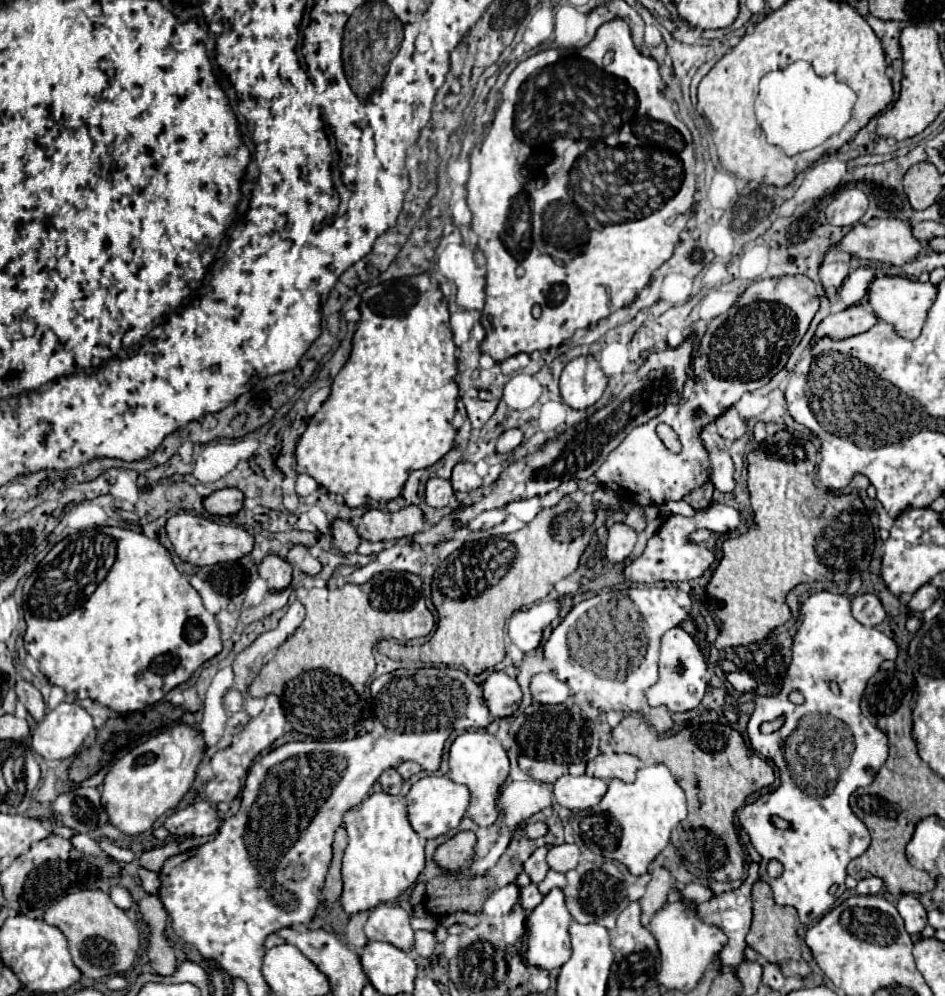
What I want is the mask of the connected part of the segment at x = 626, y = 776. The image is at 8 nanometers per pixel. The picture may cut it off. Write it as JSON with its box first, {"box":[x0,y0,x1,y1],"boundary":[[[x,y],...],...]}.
{"box":[588,753,642,783],"boundary":[[[600,753],[596,759],[588,763],[588,775],[600,779],[622,779],[624,783],[632,783],[636,779],[636,771],[642,767],[638,757],[618,755],[618,753]]]}

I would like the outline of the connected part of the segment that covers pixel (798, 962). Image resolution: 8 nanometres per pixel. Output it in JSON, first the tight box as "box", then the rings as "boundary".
{"box":[746,881,810,977],"boundary":[[[756,881],[752,887],[752,899],[754,899],[754,919],[752,919],[752,927],[750,933],[746,935],[746,943],[760,953],[762,957],[766,957],[770,963],[780,965],[784,977],[808,977],[810,967],[806,961],[802,961],[800,957],[800,943],[796,937],[796,909],[792,907],[780,907],[774,903],[772,899],[772,887],[764,881]]]}

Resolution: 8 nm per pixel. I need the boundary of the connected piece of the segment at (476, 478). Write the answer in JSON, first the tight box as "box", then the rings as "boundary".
{"box":[450,461,482,493],"boundary":[[[460,461],[454,471],[452,471],[452,479],[450,479],[454,491],[460,493],[468,493],[472,489],[478,489],[482,485],[482,477],[474,471],[474,465],[468,461]]]}

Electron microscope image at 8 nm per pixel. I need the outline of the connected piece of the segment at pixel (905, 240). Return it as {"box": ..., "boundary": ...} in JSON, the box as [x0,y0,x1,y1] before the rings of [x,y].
{"box":[838,219,922,265],"boundary":[[[870,219],[868,223],[858,223],[838,245],[838,249],[848,251],[860,259],[872,259],[880,263],[890,263],[890,265],[904,265],[910,263],[922,249],[920,241],[912,235],[912,225],[908,221],[900,219]]]}

